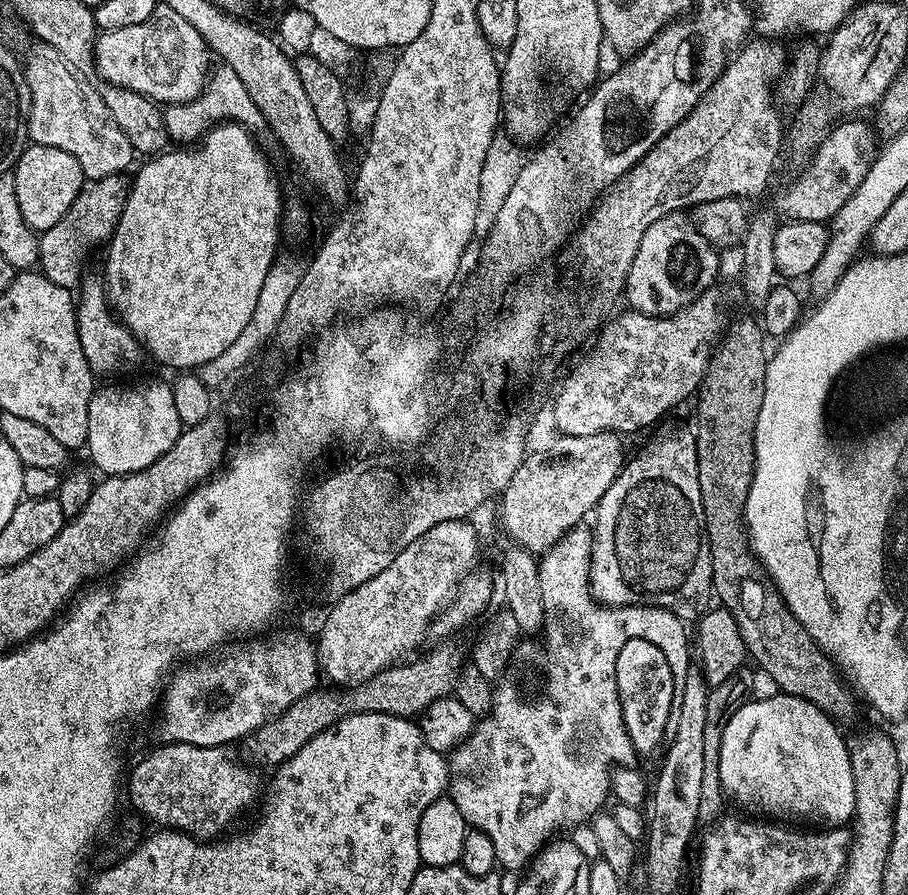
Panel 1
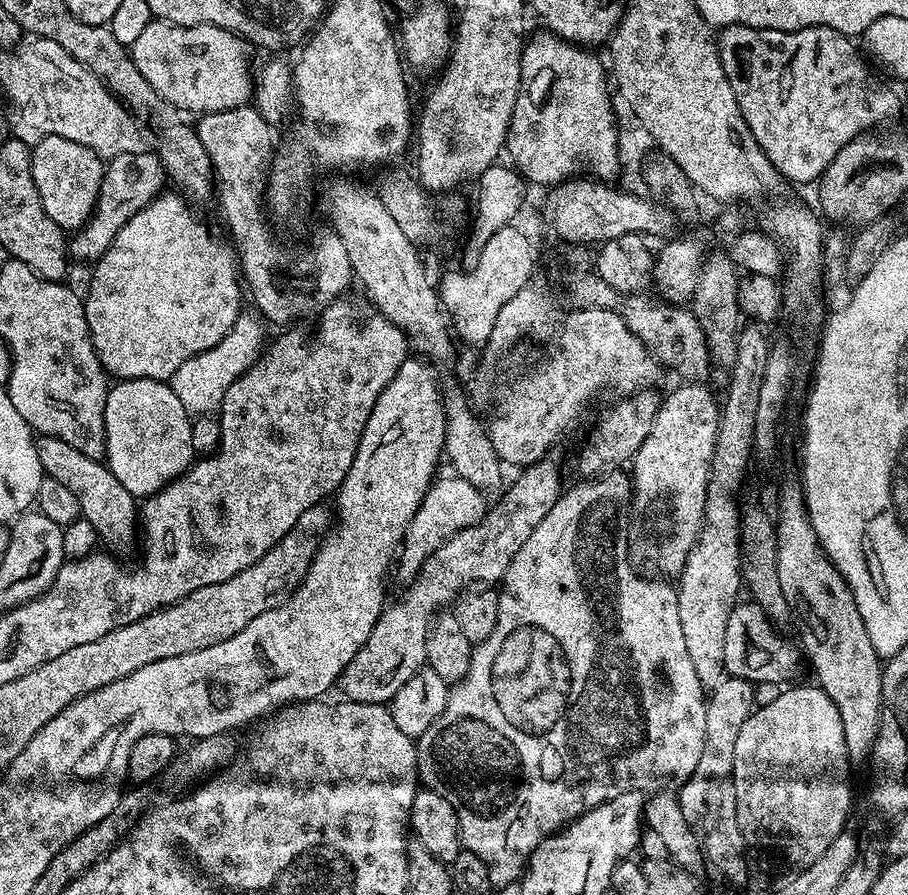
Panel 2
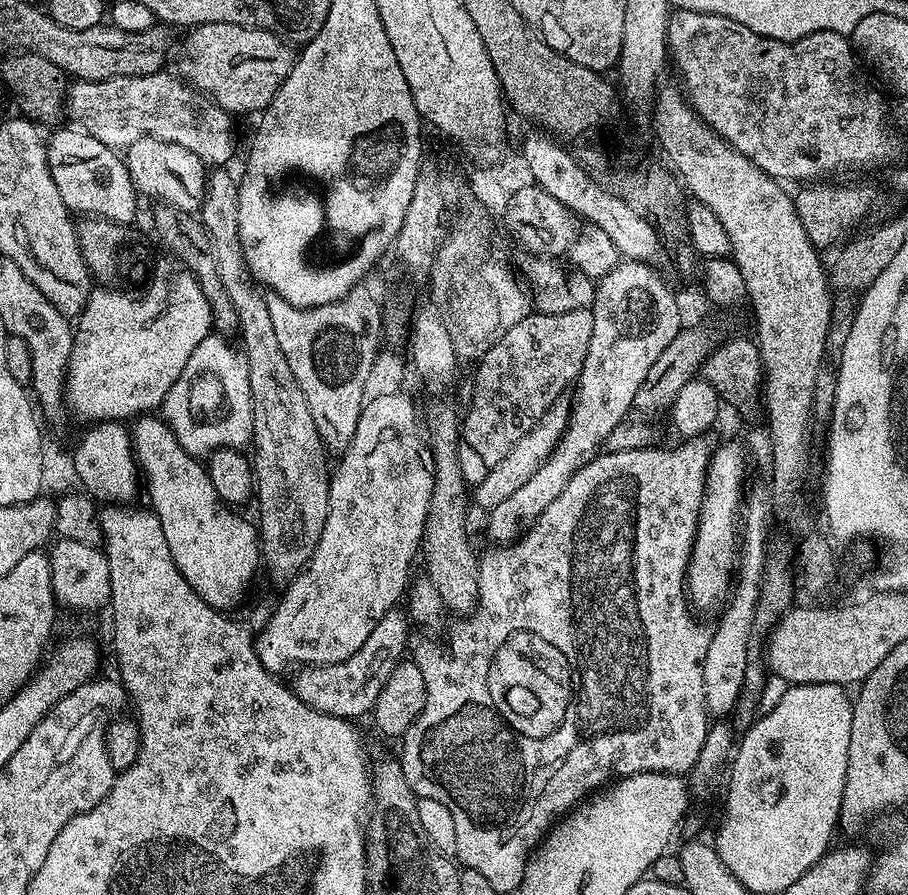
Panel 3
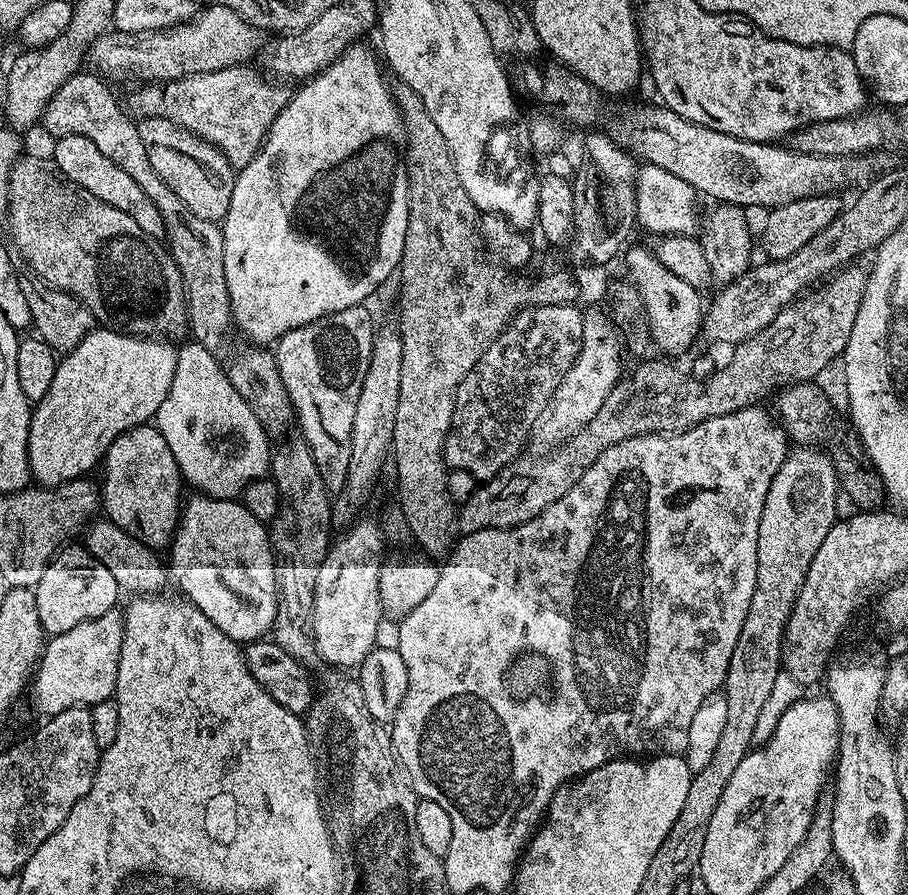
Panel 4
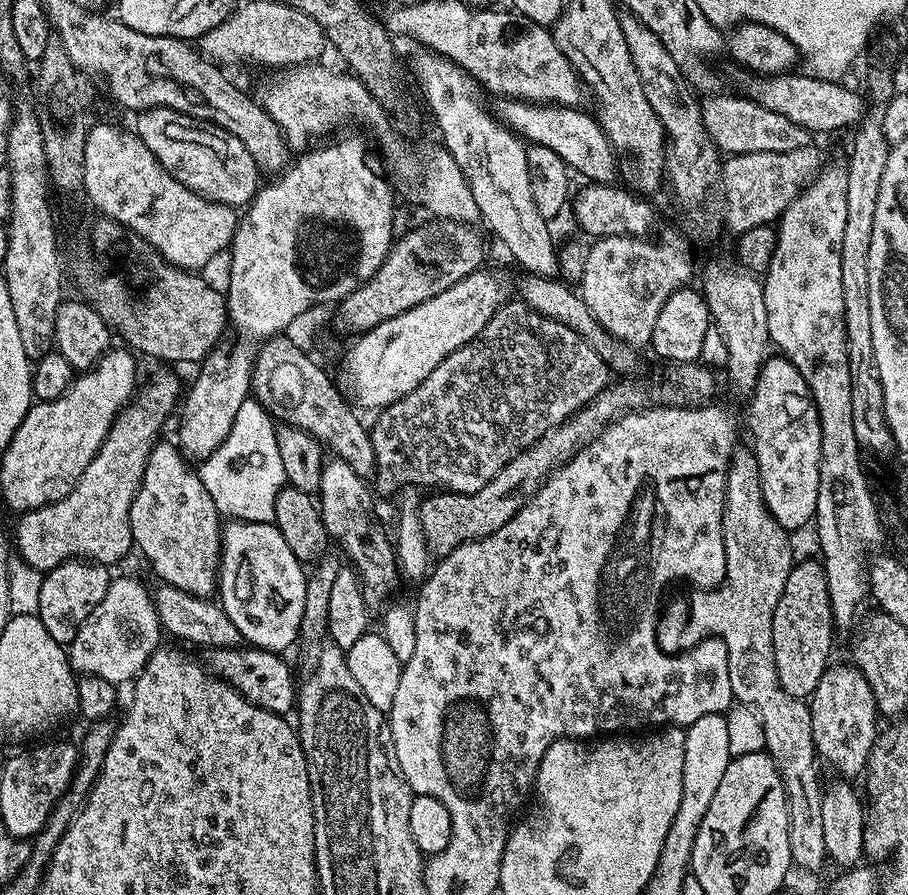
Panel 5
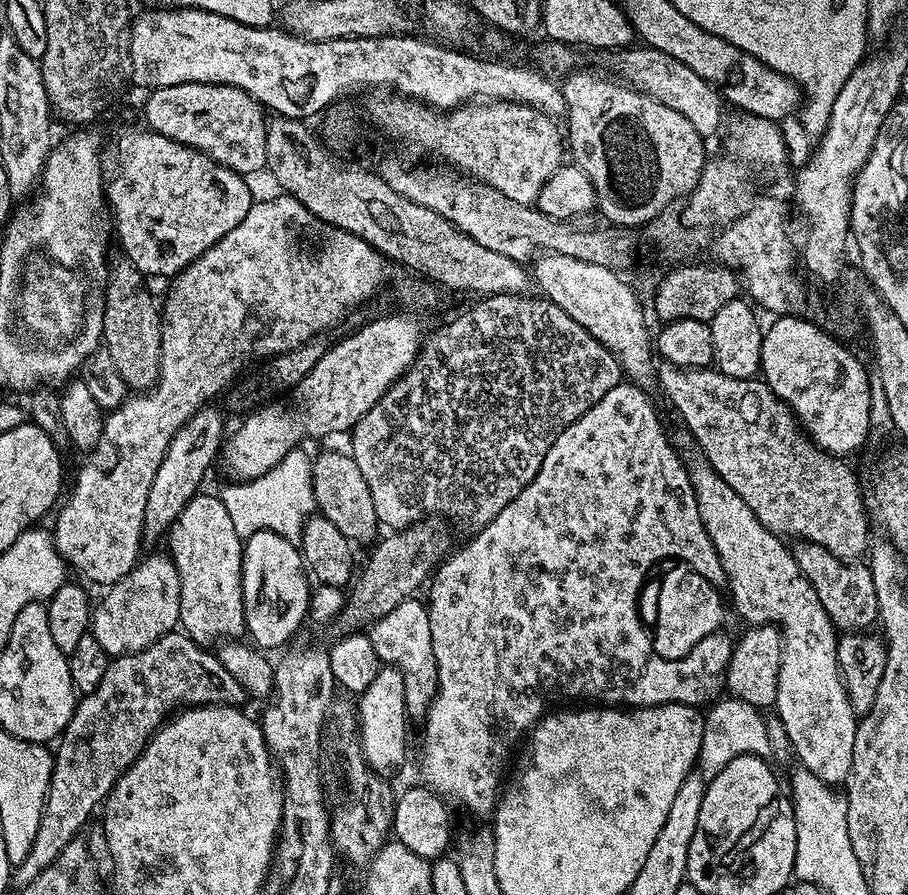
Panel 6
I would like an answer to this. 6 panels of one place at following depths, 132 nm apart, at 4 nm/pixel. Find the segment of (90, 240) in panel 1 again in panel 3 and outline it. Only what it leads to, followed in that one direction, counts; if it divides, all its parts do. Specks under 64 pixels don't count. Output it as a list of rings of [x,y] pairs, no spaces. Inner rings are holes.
[[[147,136],[146,138],[138,138],[138,142],[134,142],[128,147],[126,163],[132,184],[141,197],[149,196],[152,202],[167,201],[184,212],[199,213],[206,187],[206,165],[203,160],[198,158],[198,154],[186,150],[186,146],[178,146],[174,142],[162,142],[158,138]]]

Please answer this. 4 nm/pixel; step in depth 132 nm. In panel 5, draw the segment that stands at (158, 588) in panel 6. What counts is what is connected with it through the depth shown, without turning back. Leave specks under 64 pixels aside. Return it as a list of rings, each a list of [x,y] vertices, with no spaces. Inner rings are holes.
[[[120,576],[117,580],[115,577],[109,583],[106,598],[102,598],[102,602],[94,606],[90,618],[82,622],[78,634],[74,634],[71,644],[67,645],[68,665],[73,673],[80,676],[97,676],[117,686],[123,686],[124,683],[127,685],[135,681],[144,669],[146,662],[161,643],[160,636],[162,637],[160,618],[156,613],[156,602],[150,588],[148,592],[147,586],[132,576]]]

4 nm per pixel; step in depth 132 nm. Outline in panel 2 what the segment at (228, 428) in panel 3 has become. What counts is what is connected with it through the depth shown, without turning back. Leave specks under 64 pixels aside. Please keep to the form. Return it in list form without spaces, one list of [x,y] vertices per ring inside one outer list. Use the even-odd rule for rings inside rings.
[[[236,320],[230,334],[226,334],[226,338],[218,342],[218,346],[182,362],[182,366],[178,366],[173,374],[170,385],[189,414],[199,417],[219,413],[222,398],[226,398],[226,390],[230,390],[233,382],[259,358],[262,349],[257,344],[244,344],[244,338],[236,338],[238,330],[240,328]]]

